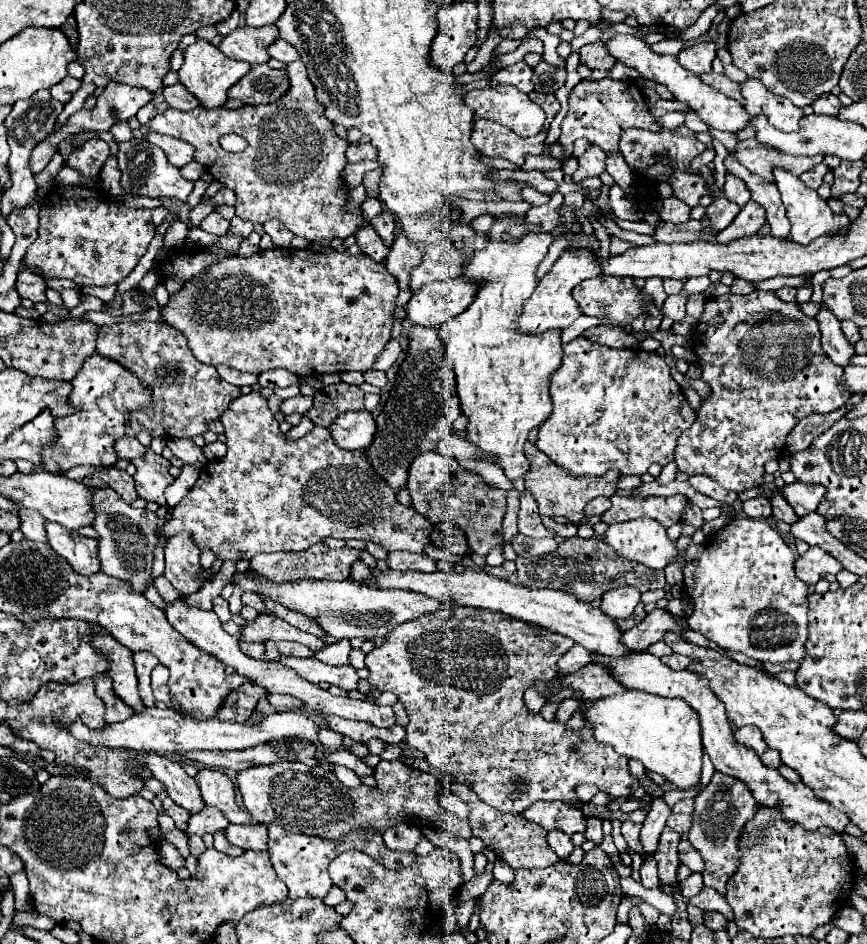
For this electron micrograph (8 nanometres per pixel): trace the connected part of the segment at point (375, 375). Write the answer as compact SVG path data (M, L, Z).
M371 370L371 372L365 372L363 378L365 378L367 384L373 384L373 386L377 386L377 388L383 388L383 386L387 384L387 372Z

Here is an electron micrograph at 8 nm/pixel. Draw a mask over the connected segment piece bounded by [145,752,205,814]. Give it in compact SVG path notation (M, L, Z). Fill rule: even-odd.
M155 752L145 754L145 766L151 770L153 778L163 782L167 786L167 794L173 802L183 806L185 810L199 812L205 804L201 800L201 792L197 782L173 760L159 756Z

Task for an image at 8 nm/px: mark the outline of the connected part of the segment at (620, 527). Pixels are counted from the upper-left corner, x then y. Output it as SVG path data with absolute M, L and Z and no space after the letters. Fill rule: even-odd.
M651 518L611 524L605 530L603 542L611 546L615 554L623 560L639 562L659 570L667 566L667 548L673 548L673 542L667 538L667 532L657 520Z

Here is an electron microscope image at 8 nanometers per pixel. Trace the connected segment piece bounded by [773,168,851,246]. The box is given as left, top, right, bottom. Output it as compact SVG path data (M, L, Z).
M775 168L773 176L775 176L775 184L781 192L785 210L787 210L787 218L791 222L791 240L793 242L797 242L801 246L807 246L813 238L819 238L819 236L847 234L849 224L851 224L849 218L845 214L833 214L831 208L827 206L827 202L823 198L819 198L819 194L815 190L809 190L797 176L789 174L783 168Z

